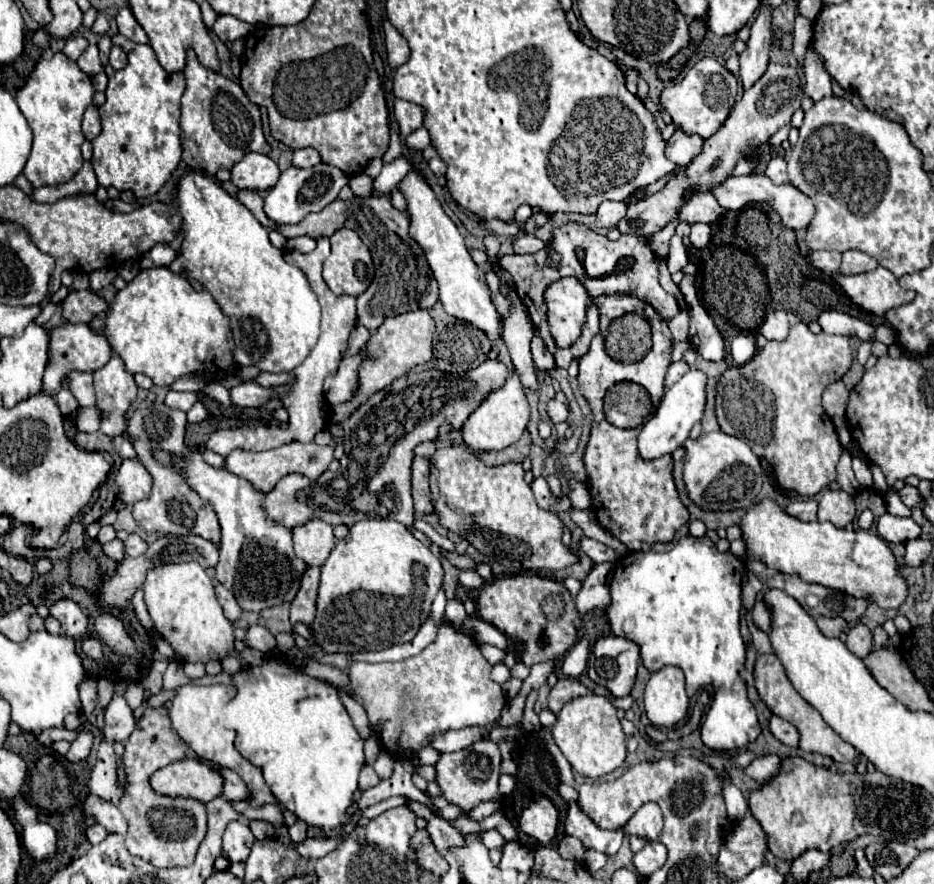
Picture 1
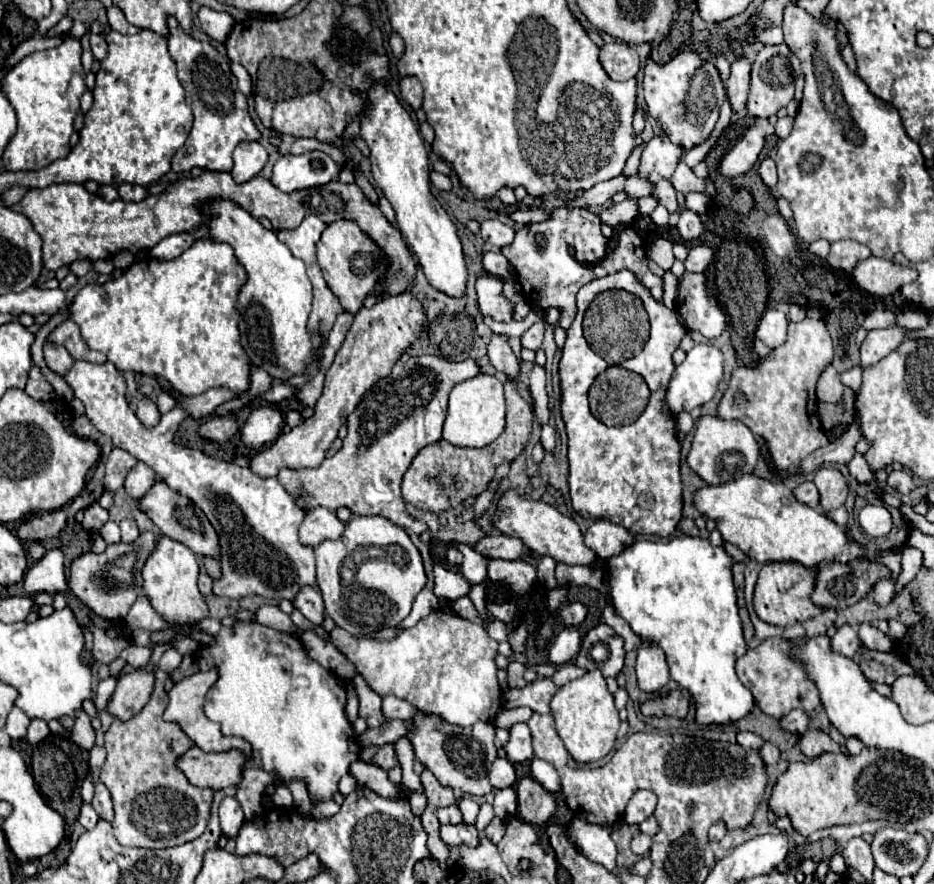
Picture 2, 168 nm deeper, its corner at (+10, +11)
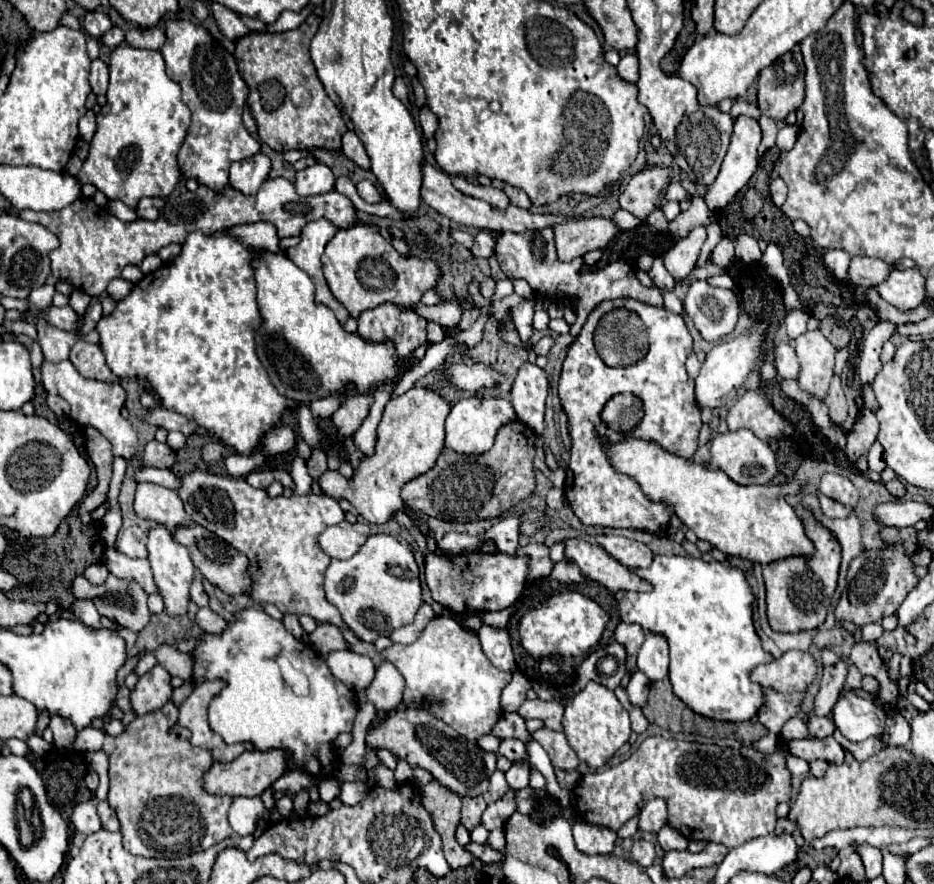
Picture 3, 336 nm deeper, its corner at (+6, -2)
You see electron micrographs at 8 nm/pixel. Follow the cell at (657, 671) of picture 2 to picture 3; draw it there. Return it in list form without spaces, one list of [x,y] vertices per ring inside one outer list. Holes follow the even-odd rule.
[[[647,632],[645,642],[637,654],[637,668],[647,674],[651,682],[663,680],[669,672],[669,646],[665,636]]]

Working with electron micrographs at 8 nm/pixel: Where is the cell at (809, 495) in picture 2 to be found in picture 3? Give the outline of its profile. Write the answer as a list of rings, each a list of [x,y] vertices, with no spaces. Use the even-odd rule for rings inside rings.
[[[819,496],[819,500],[821,500],[821,508],[823,508],[823,512],[827,514],[827,516],[831,516],[831,518],[845,518],[845,516],[849,516],[851,512],[853,512],[853,508],[849,508],[849,506],[841,506],[837,500],[831,500],[831,498],[827,498],[827,496]]]

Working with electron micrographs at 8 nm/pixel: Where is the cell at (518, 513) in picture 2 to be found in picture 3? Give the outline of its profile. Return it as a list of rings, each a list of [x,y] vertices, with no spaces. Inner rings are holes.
[[[571,538],[565,540],[565,554],[581,568],[583,576],[601,582],[611,592],[619,592],[619,590],[649,592],[653,588],[643,578],[637,578],[637,574],[633,574],[633,568],[609,556],[607,550],[601,548],[599,544],[591,546],[583,540]]]

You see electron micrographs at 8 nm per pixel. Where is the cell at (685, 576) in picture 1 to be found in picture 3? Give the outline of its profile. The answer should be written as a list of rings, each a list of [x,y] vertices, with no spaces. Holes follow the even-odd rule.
[[[655,556],[649,568],[635,570],[639,578],[653,584],[651,592],[617,592],[619,612],[623,622],[635,622],[643,630],[659,632],[669,640],[671,666],[669,678],[673,692],[697,714],[723,720],[723,722],[745,722],[751,720],[761,704],[763,688],[751,682],[751,670],[757,664],[767,664],[773,660],[761,646],[761,640],[753,626],[753,592],[739,568],[721,562],[703,562],[689,556]]]

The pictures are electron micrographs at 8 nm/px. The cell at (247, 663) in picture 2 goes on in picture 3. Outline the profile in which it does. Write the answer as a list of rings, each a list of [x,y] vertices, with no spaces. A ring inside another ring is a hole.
[[[245,608],[235,612],[235,620],[227,622],[227,628],[221,634],[201,634],[201,642],[189,652],[193,658],[193,682],[205,682],[205,680],[225,680],[227,688],[223,688],[209,704],[209,724],[211,730],[217,732],[227,744],[237,742],[251,742],[257,750],[267,752],[273,748],[285,748],[293,752],[291,766],[293,768],[305,768],[307,762],[321,762],[321,776],[327,776],[333,770],[335,754],[333,754],[333,740],[341,732],[351,732],[353,720],[357,714],[357,696],[353,690],[349,690],[343,682],[331,676],[323,656],[319,656],[315,650],[311,650],[309,644],[293,638],[281,620],[273,620],[263,610]],[[285,656],[293,666],[305,672],[309,680],[309,694],[297,696],[291,686],[281,678],[281,670],[277,666],[277,658]]]

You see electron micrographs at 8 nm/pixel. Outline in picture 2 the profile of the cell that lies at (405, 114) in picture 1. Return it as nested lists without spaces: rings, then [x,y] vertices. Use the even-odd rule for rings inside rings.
[[[403,77],[401,83],[399,83],[399,91],[401,91],[403,101],[409,103],[409,107],[413,111],[421,109],[421,103],[423,103],[423,87],[421,87],[421,83],[415,77]]]

